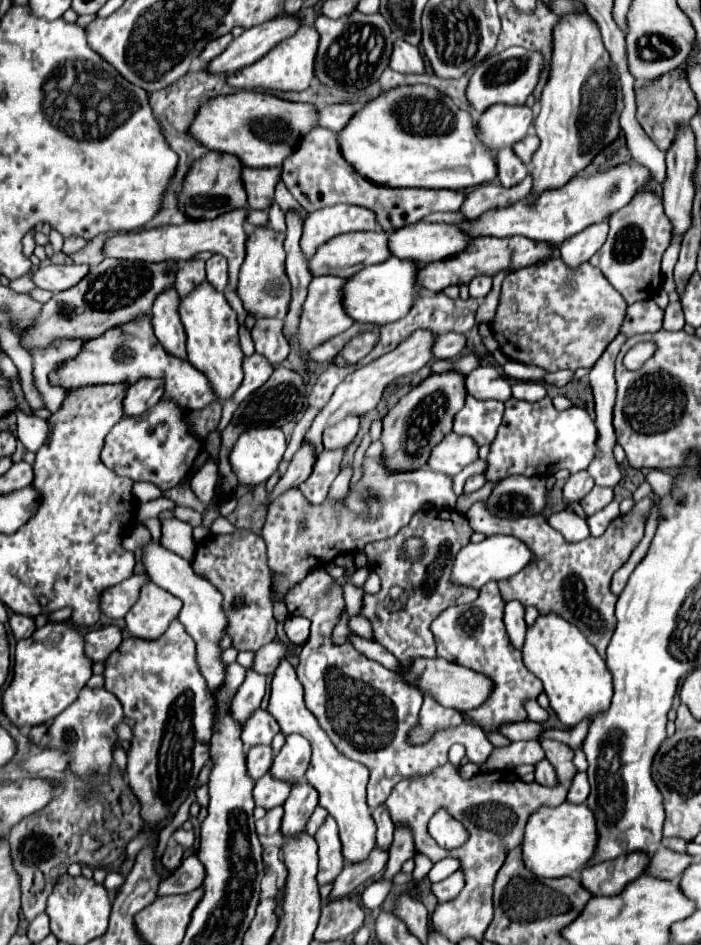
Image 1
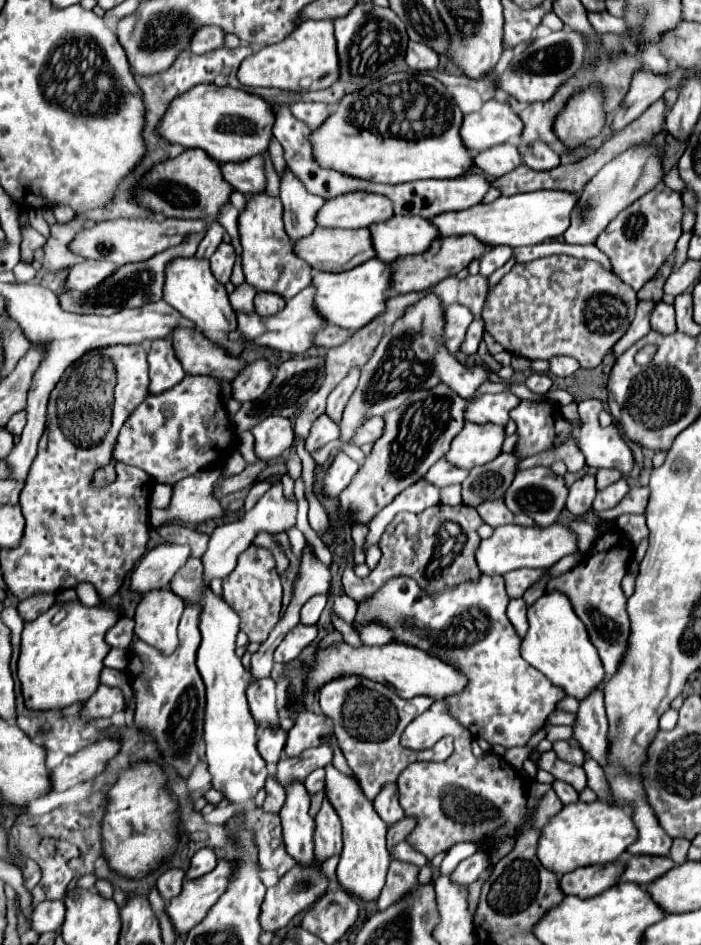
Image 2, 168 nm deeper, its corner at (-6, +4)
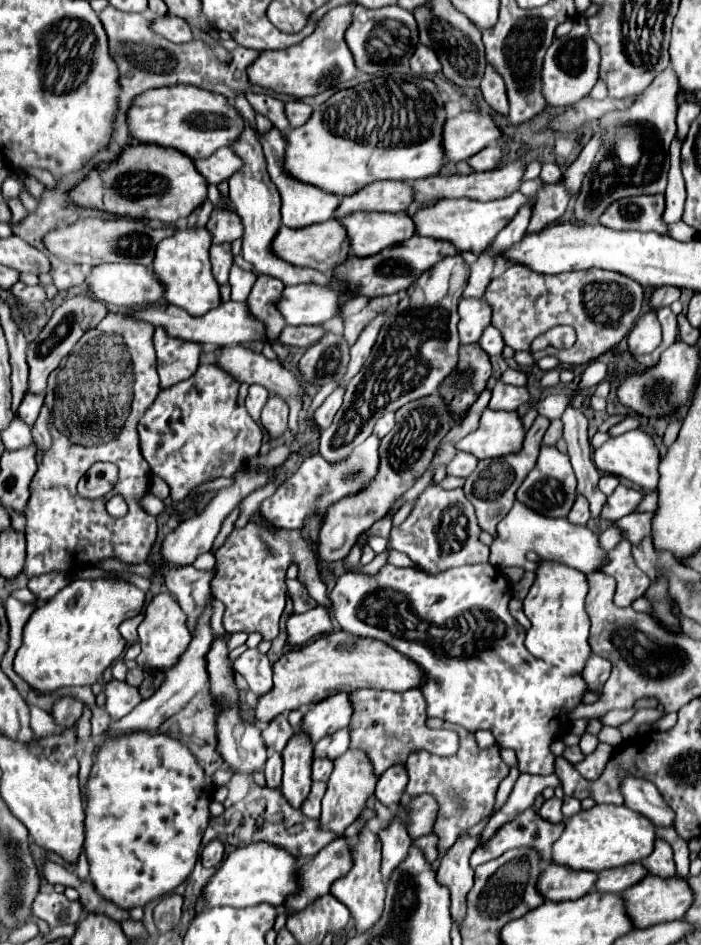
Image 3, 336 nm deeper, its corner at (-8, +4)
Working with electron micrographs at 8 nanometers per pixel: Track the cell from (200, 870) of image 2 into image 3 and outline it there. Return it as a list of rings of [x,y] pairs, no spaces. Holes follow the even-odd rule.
[[[212,840],[204,846],[204,850],[202,850],[202,866],[204,868],[220,866],[222,858],[224,858],[224,844],[220,840]]]

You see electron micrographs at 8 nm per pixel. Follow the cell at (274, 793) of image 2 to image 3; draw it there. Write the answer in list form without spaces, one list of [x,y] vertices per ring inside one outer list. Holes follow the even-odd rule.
[[[272,752],[270,758],[266,760],[266,784],[268,788],[280,788],[280,778],[282,778],[282,756],[278,752]]]

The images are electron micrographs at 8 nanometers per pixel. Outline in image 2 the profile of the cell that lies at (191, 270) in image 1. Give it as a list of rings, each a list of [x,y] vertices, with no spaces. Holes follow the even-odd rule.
[[[218,222],[216,224],[212,224],[212,230],[208,230],[206,232],[206,236],[204,236],[204,240],[200,242],[200,246],[198,246],[198,256],[202,256],[202,258],[210,258],[214,252],[216,252],[216,248],[220,246],[220,242],[222,242],[222,238],[224,238],[224,226],[220,226]]]

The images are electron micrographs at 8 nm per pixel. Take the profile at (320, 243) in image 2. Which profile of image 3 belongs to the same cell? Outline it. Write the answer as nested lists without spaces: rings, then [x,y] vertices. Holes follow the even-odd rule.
[[[334,218],[320,224],[312,224],[310,228],[302,228],[302,230],[290,230],[282,226],[278,236],[274,238],[274,252],[278,252],[278,256],[284,256],[284,260],[290,264],[318,268],[320,272],[330,274],[334,272],[334,268],[338,268],[350,258],[350,238],[346,228]]]

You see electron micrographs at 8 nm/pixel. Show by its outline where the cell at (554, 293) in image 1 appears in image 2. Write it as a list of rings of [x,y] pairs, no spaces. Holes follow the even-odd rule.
[[[546,256],[524,264],[514,264],[514,268],[494,288],[490,288],[488,300],[482,308],[482,320],[486,322],[490,336],[504,348],[514,350],[516,356],[528,360],[572,356],[582,368],[596,368],[632,324],[636,304],[636,292],[598,262],[578,260],[572,256]]]

